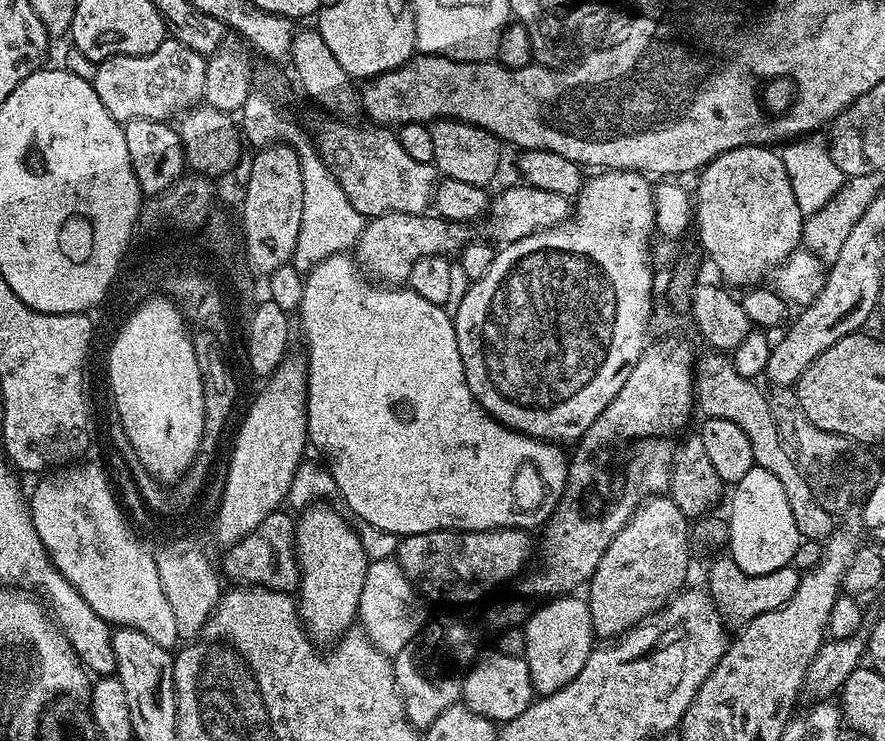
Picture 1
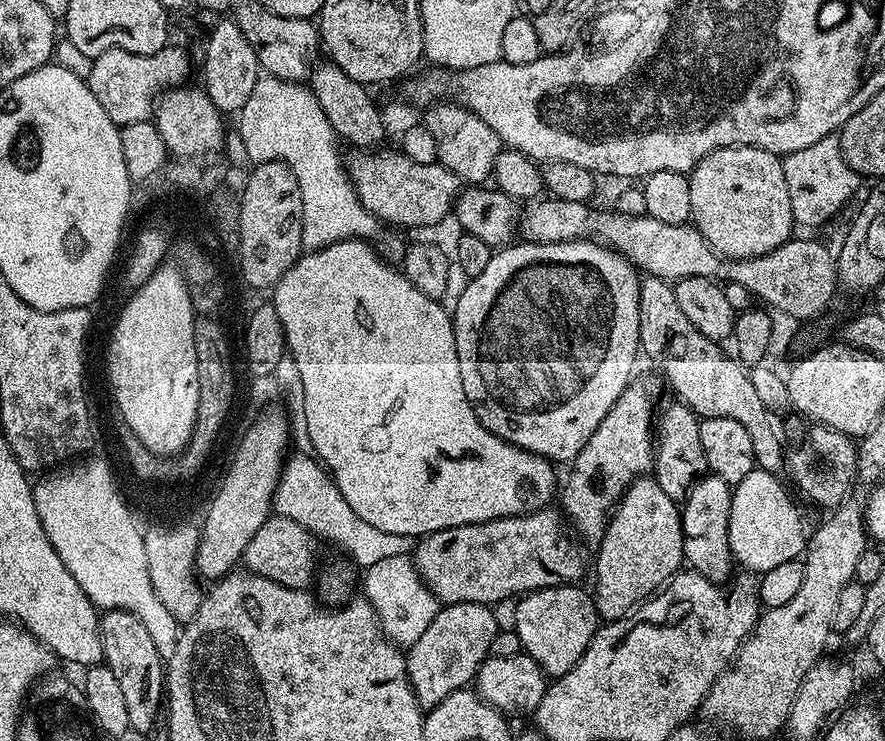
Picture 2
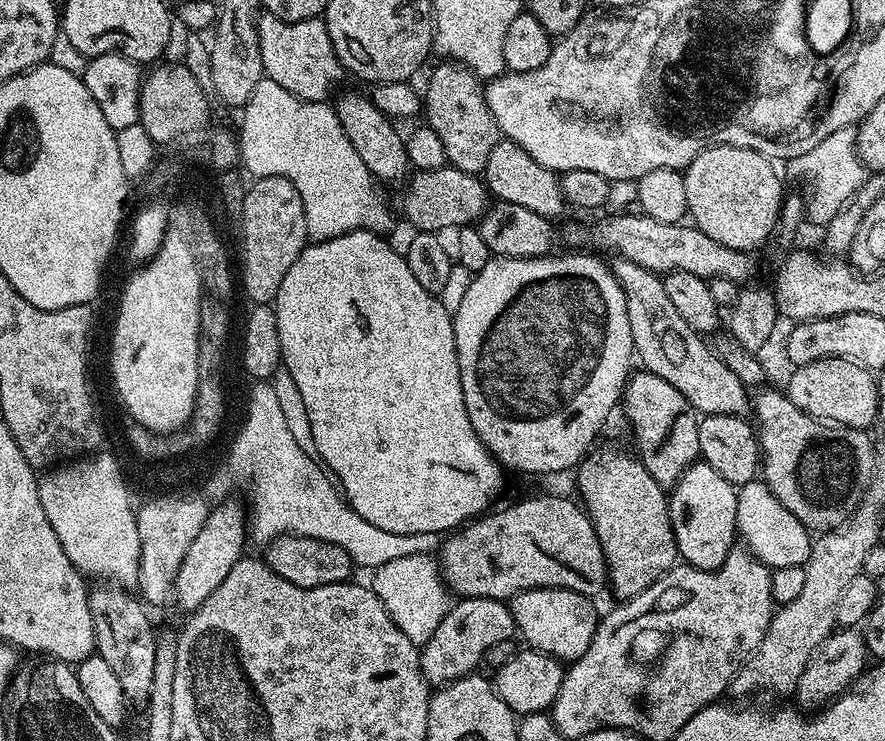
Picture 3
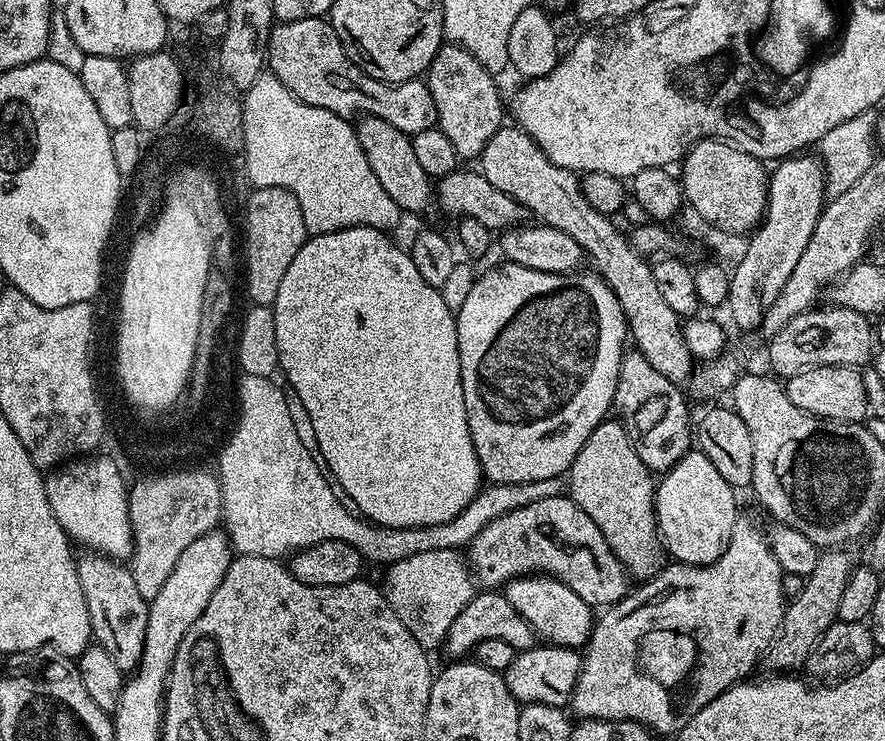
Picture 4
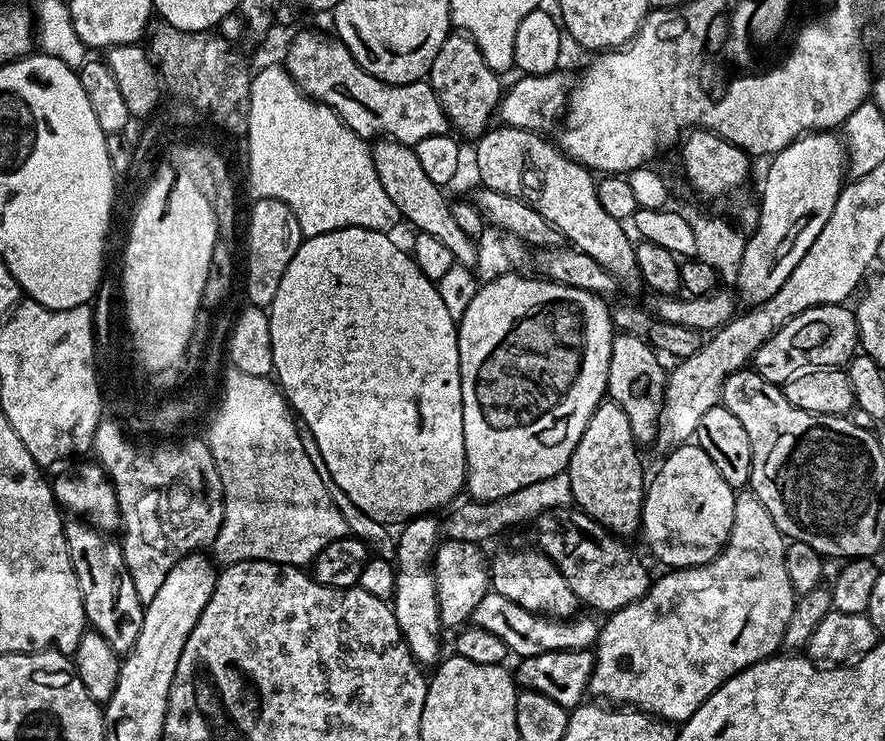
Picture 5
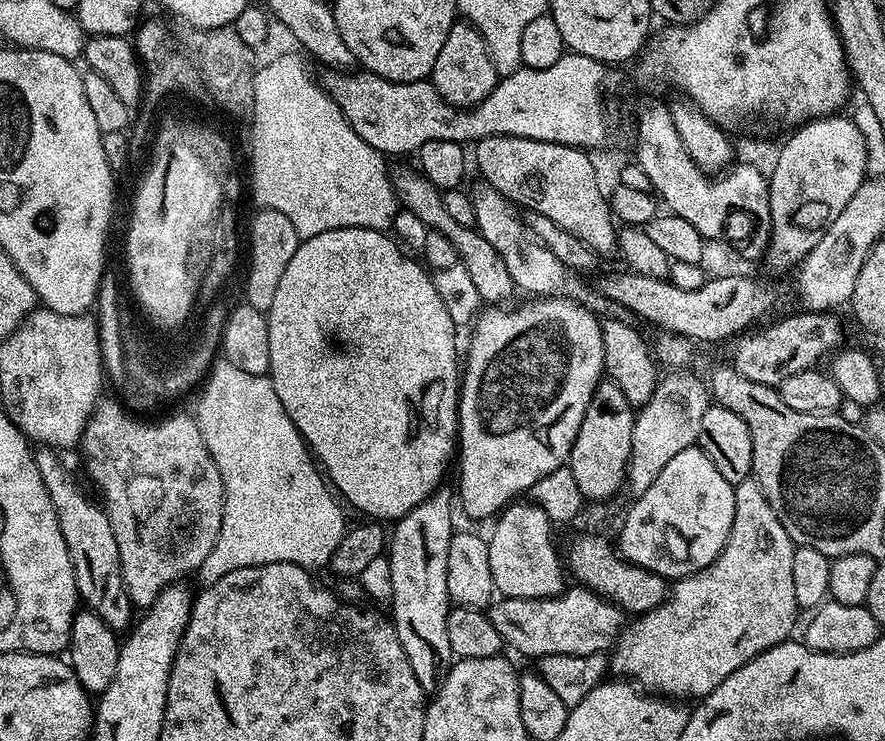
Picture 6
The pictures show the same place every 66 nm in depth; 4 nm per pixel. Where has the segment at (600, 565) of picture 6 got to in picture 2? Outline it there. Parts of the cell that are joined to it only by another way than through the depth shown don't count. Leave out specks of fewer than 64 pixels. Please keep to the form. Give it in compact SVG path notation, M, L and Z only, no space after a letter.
M549 506L524 516L429 532L419 537L412 561L441 605L474 602L496 606L499 600L519 598L540 588L579 585L584 576L583 550L570 535L565 517Z

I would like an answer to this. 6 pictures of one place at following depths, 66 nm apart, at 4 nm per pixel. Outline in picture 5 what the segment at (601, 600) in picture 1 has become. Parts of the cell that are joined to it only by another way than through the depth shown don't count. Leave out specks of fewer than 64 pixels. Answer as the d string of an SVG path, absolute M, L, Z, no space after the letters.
M605 398L594 414L590 414L590 422L586 422L586 430L578 438L578 446L574 446L566 469L573 490L572 504L620 538L635 537L640 531L646 475L636 448L638 441L630 430L626 410Z

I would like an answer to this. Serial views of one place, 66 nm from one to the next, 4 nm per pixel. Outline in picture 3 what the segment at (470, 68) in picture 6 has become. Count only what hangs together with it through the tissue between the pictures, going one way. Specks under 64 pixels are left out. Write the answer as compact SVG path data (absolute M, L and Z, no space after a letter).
M440 62L428 76L428 89L422 92L422 116L425 116L426 127L438 134L442 141L442 150L446 150L446 158L451 167L473 174L483 173L486 162L490 162L490 150L500 141L500 127L494 122L494 114L490 114L490 106L484 97L485 85L481 77L462 64Z

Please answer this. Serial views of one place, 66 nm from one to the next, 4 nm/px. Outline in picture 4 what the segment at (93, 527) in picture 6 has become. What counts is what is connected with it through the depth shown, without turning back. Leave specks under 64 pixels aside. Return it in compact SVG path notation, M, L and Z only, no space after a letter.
M84 550L76 556L76 569L90 614L93 641L102 650L106 650L110 658L114 658L114 666L118 666L120 672L135 672L136 667L140 665L146 642L149 601L144 600L142 594L138 594L131 567L100 552Z

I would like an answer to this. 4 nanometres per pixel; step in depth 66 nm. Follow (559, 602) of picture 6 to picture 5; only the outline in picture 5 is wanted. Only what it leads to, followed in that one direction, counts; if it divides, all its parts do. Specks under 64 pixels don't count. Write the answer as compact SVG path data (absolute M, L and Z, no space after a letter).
M491 590L484 595L482 602L478 602L471 623L482 630L490 630L490 634L498 634L498 638L506 642L509 653L516 658L558 650L588 650L595 645L600 634L600 624L588 616L580 614L569 620L539 616L526 610L526 606L518 606L518 602L510 602L510 598L502 598L502 594Z

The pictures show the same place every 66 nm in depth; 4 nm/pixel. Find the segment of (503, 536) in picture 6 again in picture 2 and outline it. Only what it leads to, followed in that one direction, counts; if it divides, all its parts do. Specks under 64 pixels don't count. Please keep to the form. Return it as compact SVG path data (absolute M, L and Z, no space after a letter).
M561 586L558 588L540 588L519 597L516 608L516 624L514 630L520 639L523 655L534 658L544 671L545 677L555 678L566 674L582 658L582 654L590 646L598 627L596 602L591 591L583 592L580 586Z

